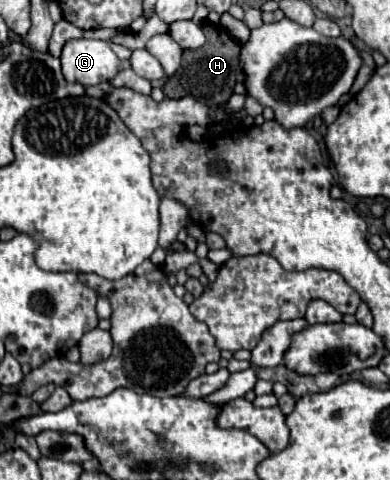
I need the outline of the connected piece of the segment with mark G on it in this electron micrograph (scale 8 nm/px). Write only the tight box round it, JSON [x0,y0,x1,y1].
[61,39,119,87]

